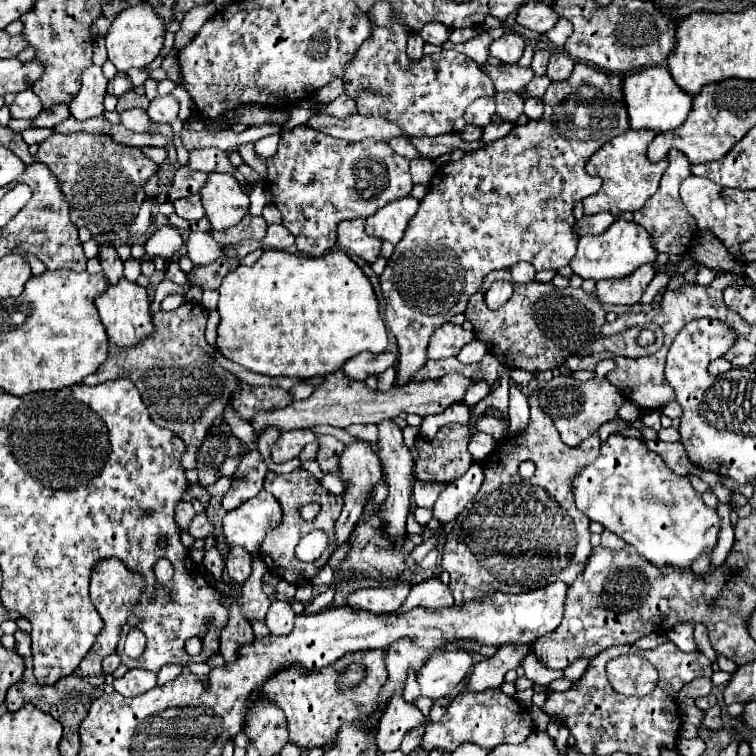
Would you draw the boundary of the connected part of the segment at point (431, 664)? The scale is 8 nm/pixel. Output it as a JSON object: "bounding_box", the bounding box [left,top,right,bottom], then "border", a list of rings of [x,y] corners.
{"bounding_box":[418,651,472,699],"border":[[[440,651],[434,653],[418,673],[420,691],[424,697],[440,699],[454,693],[472,669],[472,657],[468,651]]]}

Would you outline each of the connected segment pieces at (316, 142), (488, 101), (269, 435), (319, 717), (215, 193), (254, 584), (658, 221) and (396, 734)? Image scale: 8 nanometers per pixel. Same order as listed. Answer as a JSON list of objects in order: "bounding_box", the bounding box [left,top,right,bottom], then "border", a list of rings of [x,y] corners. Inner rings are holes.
[{"bounding_box":[266,125,412,257],"border":[[[298,125],[284,133],[280,137],[280,145],[276,155],[266,159],[268,165],[268,175],[266,175],[266,189],[270,191],[272,203],[280,209],[282,213],[282,225],[296,237],[296,247],[298,251],[310,255],[310,257],[320,257],[336,245],[336,227],[344,219],[366,219],[374,215],[380,207],[402,199],[410,195],[412,191],[412,179],[408,173],[408,159],[394,153],[392,147],[384,141],[374,141],[374,139],[364,139],[358,143],[350,143],[344,139],[334,139],[328,137],[308,125]]]},{"bounding_box":[464,97,494,125],"border":[[[484,97],[484,99],[476,99],[476,103],[472,103],[472,107],[468,107],[468,111],[464,113],[466,123],[472,125],[488,125],[494,117],[494,97]]]},{"bounding_box":[258,429,284,473],"border":[[[266,429],[266,431],[260,435],[260,439],[258,439],[258,451],[262,453],[262,457],[264,457],[264,461],[266,461],[266,465],[268,465],[270,469],[282,473],[282,471],[284,471],[284,469],[280,469],[282,465],[272,463],[272,459],[270,459],[272,447],[274,447],[274,443],[276,443],[278,437],[280,437],[280,431],[276,431],[276,429]]]},{"bounding_box":[262,649,388,751],"border":[[[386,649],[384,651],[358,651],[358,653],[342,657],[338,663],[328,665],[320,671],[302,673],[298,669],[286,669],[274,675],[272,679],[268,679],[262,687],[262,693],[270,703],[278,705],[284,711],[286,727],[288,727],[288,741],[308,751],[308,749],[332,743],[342,723],[364,719],[364,713],[366,717],[374,713],[374,709],[377,709],[378,691],[388,679],[384,659],[386,659]],[[350,661],[364,663],[368,667],[368,677],[358,689],[348,691],[348,693],[338,693],[336,689],[338,673]]]},{"bounding_box":[200,173,250,231],"border":[[[210,173],[210,179],[202,187],[200,195],[212,231],[222,231],[240,223],[250,207],[248,195],[228,173]]]},{"bounding_box":[242,555,270,621],"border":[[[254,555],[254,563],[252,563],[252,575],[250,579],[244,583],[242,587],[242,613],[248,621],[264,621],[266,611],[270,607],[270,599],[266,597],[266,593],[262,591],[262,575],[266,573],[266,565],[260,559],[260,555]]]},{"bounding_box":[633,149,696,255],"border":[[[676,149],[668,151],[666,161],[670,165],[662,175],[658,191],[644,203],[644,207],[640,211],[633,213],[633,220],[638,225],[642,225],[648,233],[652,233],[652,237],[656,239],[656,251],[668,253],[668,255],[672,255],[672,253],[680,255],[680,253],[688,251],[688,245],[694,239],[694,231],[696,231],[696,223],[692,221],[690,213],[684,209],[684,203],[682,203],[680,193],[678,193],[680,183],[690,175],[690,161],[686,159],[686,155],[682,155]]]},{"bounding_box":[376,695,428,753],"border":[[[396,695],[388,707],[382,713],[382,719],[378,723],[378,733],[376,733],[376,743],[380,753],[396,751],[402,743],[402,737],[406,731],[424,725],[428,719],[422,715],[420,709],[408,705],[400,695]]]}]

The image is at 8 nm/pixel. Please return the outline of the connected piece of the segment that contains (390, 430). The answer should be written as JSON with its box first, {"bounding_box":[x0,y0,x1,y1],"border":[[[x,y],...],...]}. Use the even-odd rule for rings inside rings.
{"bounding_box":[378,419,412,541],"border":[[[384,419],[382,423],[378,423],[378,447],[380,447],[380,461],[386,469],[386,481],[390,485],[390,495],[386,499],[386,503],[382,505],[382,519],[388,523],[386,527],[386,537],[390,541],[400,541],[402,535],[406,533],[406,515],[410,509],[410,491],[412,491],[412,455],[408,451],[408,447],[404,445],[402,439],[402,431],[398,429],[398,425],[394,423],[394,419]]]}

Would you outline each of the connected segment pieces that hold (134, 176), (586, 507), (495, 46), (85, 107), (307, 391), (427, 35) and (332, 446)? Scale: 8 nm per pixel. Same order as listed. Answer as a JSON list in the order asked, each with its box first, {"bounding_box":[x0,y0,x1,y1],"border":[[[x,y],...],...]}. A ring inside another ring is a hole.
[{"bounding_box":[36,133,160,235],"border":[[[70,133],[50,135],[38,149],[36,159],[60,179],[60,189],[70,203],[72,223],[90,229],[92,235],[108,235],[124,229],[136,217],[144,201],[144,183],[160,171],[140,147],[126,147],[112,141],[110,135]]]},{"bounding_box":[572,435,720,569],"border":[[[610,435],[600,445],[600,455],[572,479],[576,507],[590,519],[618,537],[654,563],[656,567],[688,569],[700,553],[712,553],[720,517],[716,509],[702,501],[688,477],[676,475],[660,455],[650,451],[646,443],[622,435]]]},{"bounding_box":[490,33,524,65],"border":[[[504,33],[490,45],[490,55],[506,65],[516,65],[524,51],[524,39],[518,33]]]},{"bounding_box":[70,65,106,121],"border":[[[90,65],[82,77],[82,89],[70,103],[70,113],[78,121],[104,115],[104,97],[106,97],[106,77],[102,67]]]},{"bounding_box":[290,383,314,401],"border":[[[300,383],[300,385],[292,387],[292,389],[290,389],[290,393],[292,393],[294,401],[298,401],[298,399],[308,399],[308,397],[314,393],[314,385],[308,385],[308,383]]]},{"bounding_box":[420,21,450,45],"border":[[[434,21],[434,23],[426,23],[426,25],[420,29],[420,37],[422,37],[426,43],[432,43],[432,45],[442,45],[444,41],[448,41],[450,31],[448,31],[442,23]]]},{"bounding_box":[318,435,344,475],"border":[[[318,435],[318,465],[324,473],[334,473],[338,475],[338,461],[340,461],[340,455],[344,451],[344,443],[338,441],[336,437],[330,437],[330,435]]]}]

